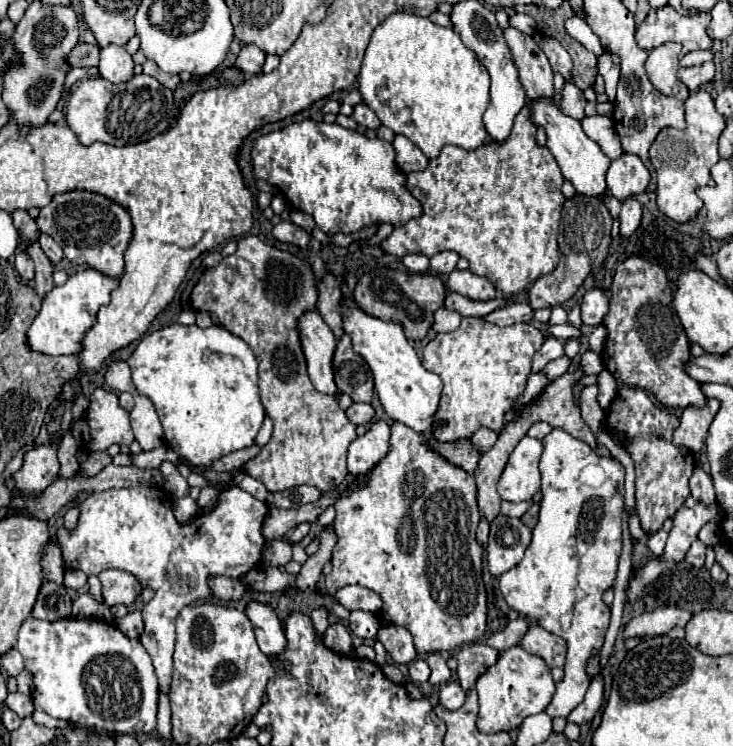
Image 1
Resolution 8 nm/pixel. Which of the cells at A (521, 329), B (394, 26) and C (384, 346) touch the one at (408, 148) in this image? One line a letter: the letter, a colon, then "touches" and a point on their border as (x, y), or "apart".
A: apart
B: touches (414, 144)
C: apart

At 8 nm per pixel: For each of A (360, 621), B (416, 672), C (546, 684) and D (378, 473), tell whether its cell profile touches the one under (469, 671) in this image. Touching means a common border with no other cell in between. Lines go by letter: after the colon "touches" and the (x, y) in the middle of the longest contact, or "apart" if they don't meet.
A: apart
B: apart
C: touches (486, 669)
D: touches (468, 643)

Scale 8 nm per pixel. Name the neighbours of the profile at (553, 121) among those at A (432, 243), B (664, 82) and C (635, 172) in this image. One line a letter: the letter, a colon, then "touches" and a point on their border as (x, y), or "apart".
A: touches (556, 162)
B: apart
C: touches (605, 177)

